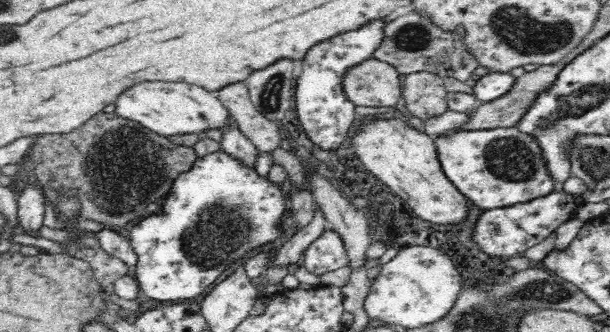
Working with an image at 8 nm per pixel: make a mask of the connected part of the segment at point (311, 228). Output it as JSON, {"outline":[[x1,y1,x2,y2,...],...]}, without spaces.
{"outline":[[315,205,314,217,308,225,305,225,298,232,276,251,273,257,273,265,297,264,300,257,305,253,308,246,328,228,328,223,320,206]]}

